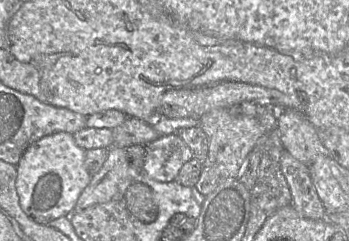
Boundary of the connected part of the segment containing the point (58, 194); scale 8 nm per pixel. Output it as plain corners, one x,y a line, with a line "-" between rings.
57,132
32,143
16,165
16,190
22,210
32,220
47,224
59,217
70,216
79,196
91,181
85,167
86,150
79,147
73,134

